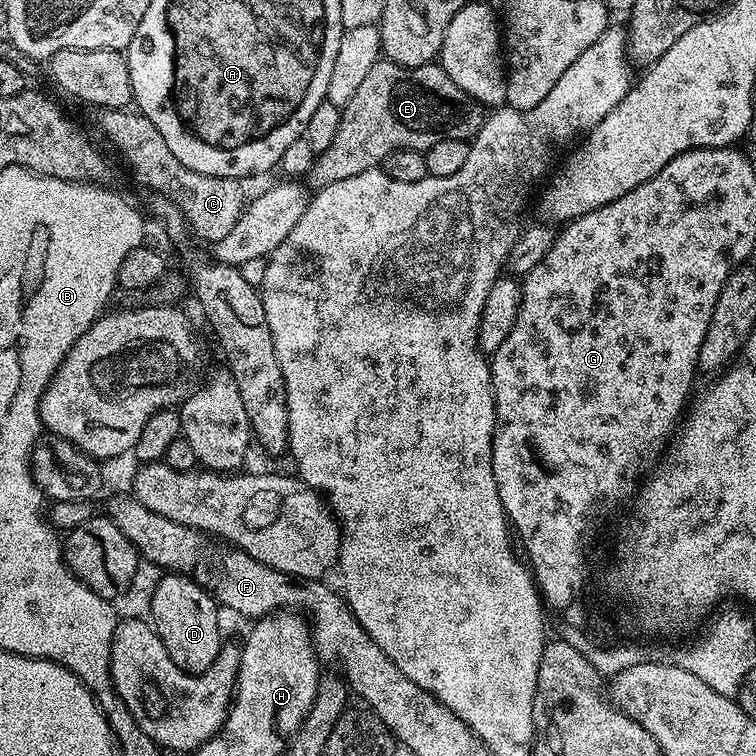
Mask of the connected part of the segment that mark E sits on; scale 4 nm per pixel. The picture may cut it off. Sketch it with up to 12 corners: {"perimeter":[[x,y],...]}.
{"perimeter":[[381,58],[312,164],[322,189],[394,150],[471,141],[485,105],[439,63]]}

